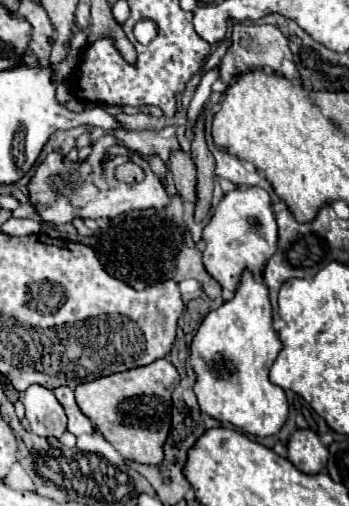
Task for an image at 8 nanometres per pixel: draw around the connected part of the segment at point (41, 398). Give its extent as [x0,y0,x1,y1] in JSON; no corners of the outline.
[22,386,66,438]

